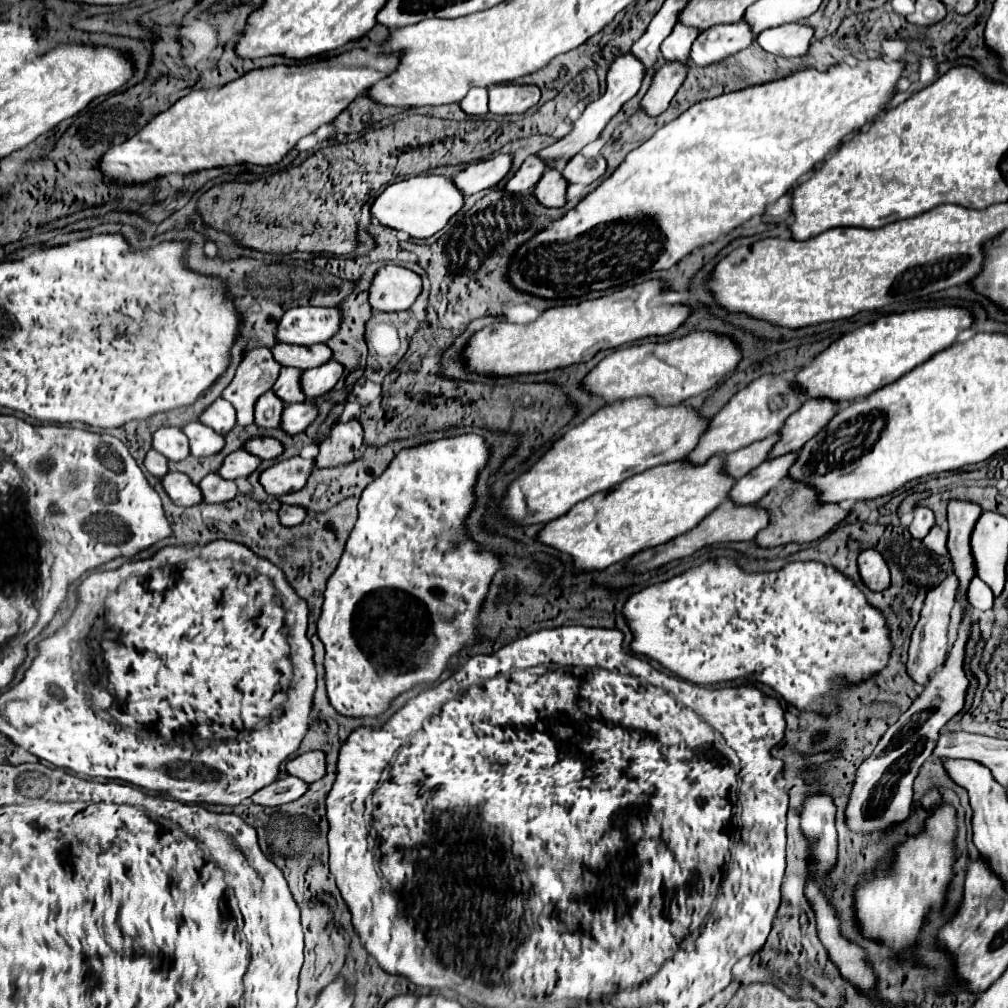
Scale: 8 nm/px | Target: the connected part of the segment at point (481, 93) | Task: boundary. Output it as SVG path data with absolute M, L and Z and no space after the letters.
M474 87L468 91L468 95L460 101L460 107L464 113L470 115L486 115L488 113L488 93L484 87Z

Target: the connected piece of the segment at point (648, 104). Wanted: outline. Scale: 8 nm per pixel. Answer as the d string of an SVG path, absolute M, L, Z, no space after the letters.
M666 63L652 77L652 85L640 101L640 109L648 117L658 117L664 113L672 101L672 95L678 91L686 77L686 67L678 67L678 63Z

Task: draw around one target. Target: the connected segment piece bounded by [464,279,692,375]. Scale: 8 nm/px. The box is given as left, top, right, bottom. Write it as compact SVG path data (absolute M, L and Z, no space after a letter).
M648 279L632 287L616 289L614 293L598 299L550 307L536 321L526 325L496 321L470 339L464 357L470 371L492 375L542 373L590 361L598 351L620 347L652 335L668 335L678 329L692 315L692 307L684 303L660 303L652 307L650 301L666 293L668 283L664 279Z

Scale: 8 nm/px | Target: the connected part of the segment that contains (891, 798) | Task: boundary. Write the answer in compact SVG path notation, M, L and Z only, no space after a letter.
M964 607L962 619L958 623L958 635L948 653L946 663L930 677L930 681L924 685L922 693L912 703L912 707L898 719L898 723L894 723L886 731L886 735L876 745L874 755L870 755L870 759L866 759L866 763L862 763L862 767L858 769L858 777L854 779L854 789L850 793L850 803L846 807L850 829L854 831L884 829L888 825L904 821L910 815L912 783L918 775L918 769L932 755L940 737L940 729L964 707L964 697L970 685L964 673L964 653L966 643L970 639L970 631L972 617Z

